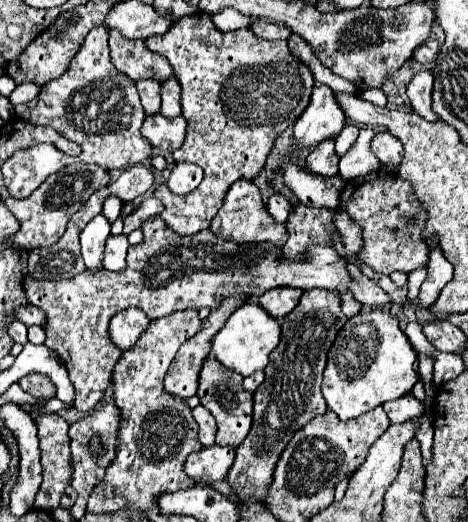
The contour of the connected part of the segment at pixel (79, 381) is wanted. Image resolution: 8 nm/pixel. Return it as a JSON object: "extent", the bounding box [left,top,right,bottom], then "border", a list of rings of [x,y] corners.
{"extent":[23,215,351,413],"border":[[[159,215],[147,219],[147,231],[143,233],[145,239],[129,247],[125,271],[101,271],[97,275],[83,271],[67,281],[33,281],[25,277],[23,285],[29,303],[47,313],[45,345],[65,363],[69,381],[75,387],[75,409],[81,413],[93,411],[111,385],[113,367],[123,351],[109,339],[109,319],[127,307],[139,307],[155,319],[183,309],[217,309],[223,299],[237,293],[245,293],[249,299],[257,299],[273,287],[319,287],[347,293],[351,285],[347,259],[325,245],[309,247],[305,259],[289,261],[273,243],[233,243],[213,235],[209,229],[193,237],[181,237]]]}

